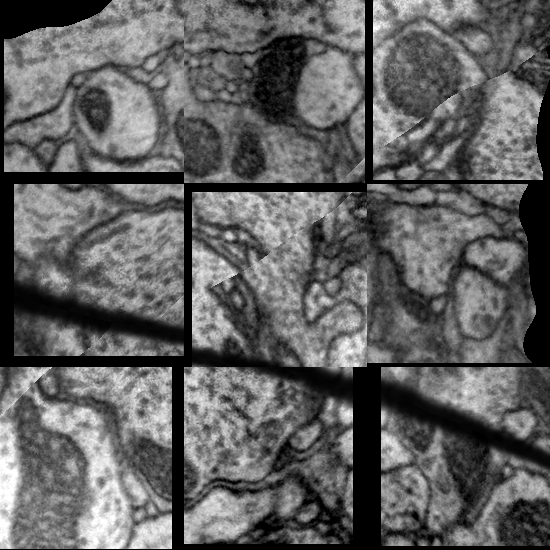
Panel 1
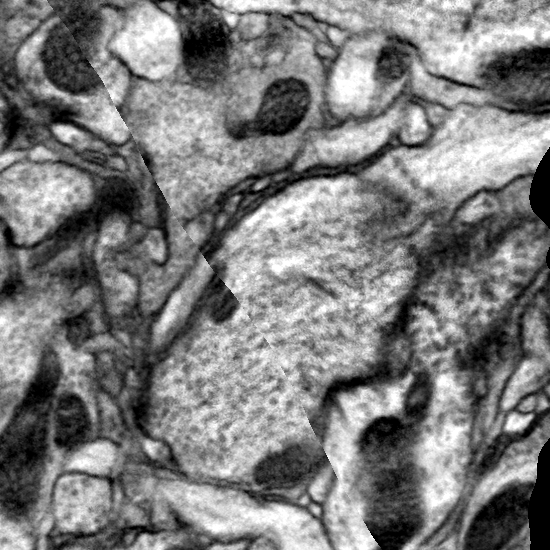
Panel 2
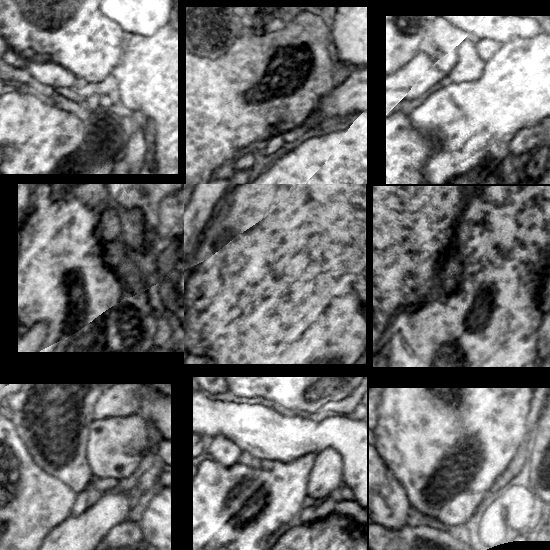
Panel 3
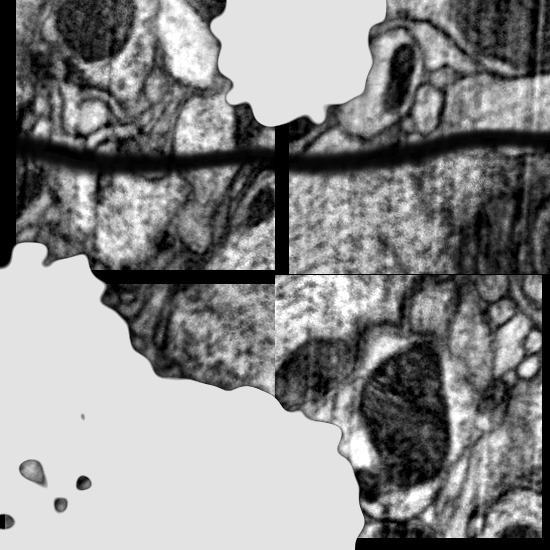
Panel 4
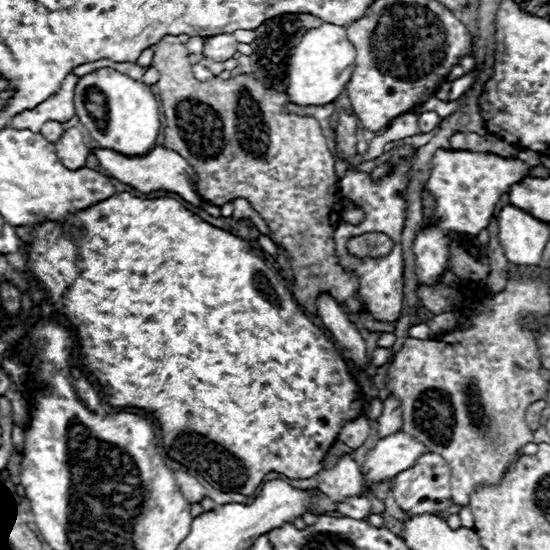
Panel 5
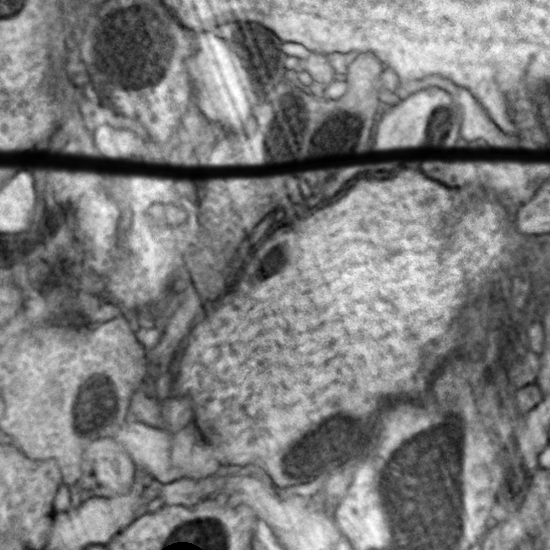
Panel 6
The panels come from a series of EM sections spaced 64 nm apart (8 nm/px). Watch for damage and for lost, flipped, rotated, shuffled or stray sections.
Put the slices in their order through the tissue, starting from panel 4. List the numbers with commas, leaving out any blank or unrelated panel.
4, 6, 5, 1, 2, 3

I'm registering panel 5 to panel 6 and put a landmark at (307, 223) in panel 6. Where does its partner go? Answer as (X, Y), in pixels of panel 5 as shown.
(225, 244)

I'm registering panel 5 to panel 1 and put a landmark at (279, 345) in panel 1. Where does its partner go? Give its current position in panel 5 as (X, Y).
(311, 277)

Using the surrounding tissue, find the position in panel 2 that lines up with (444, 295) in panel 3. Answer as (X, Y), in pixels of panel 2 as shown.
(384, 371)

